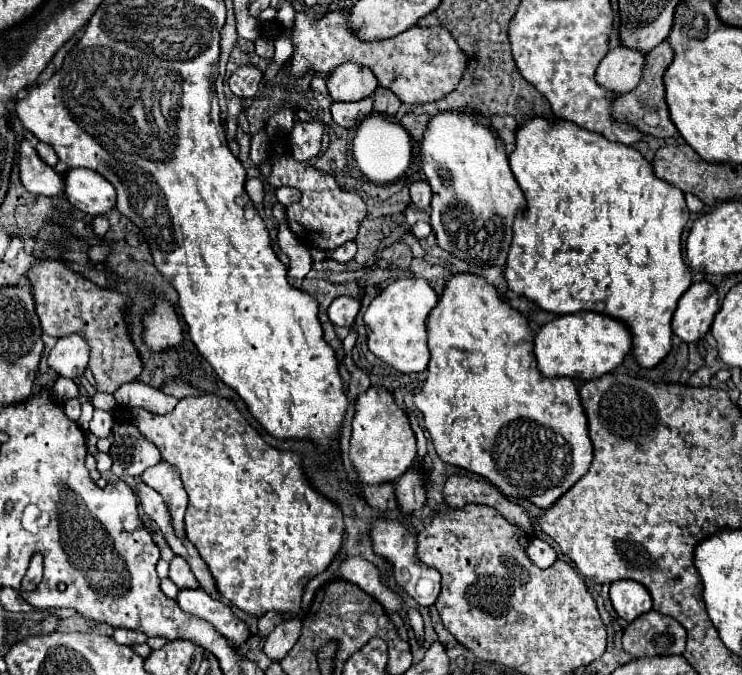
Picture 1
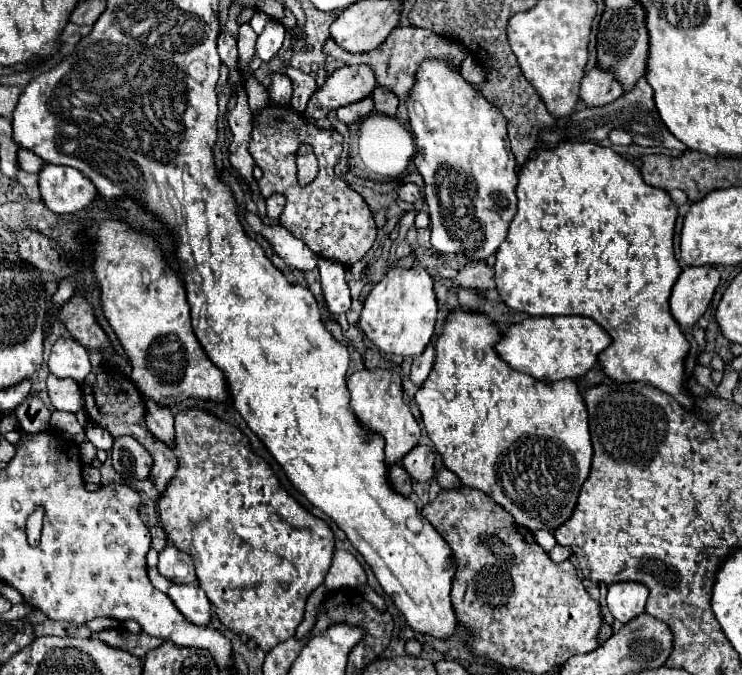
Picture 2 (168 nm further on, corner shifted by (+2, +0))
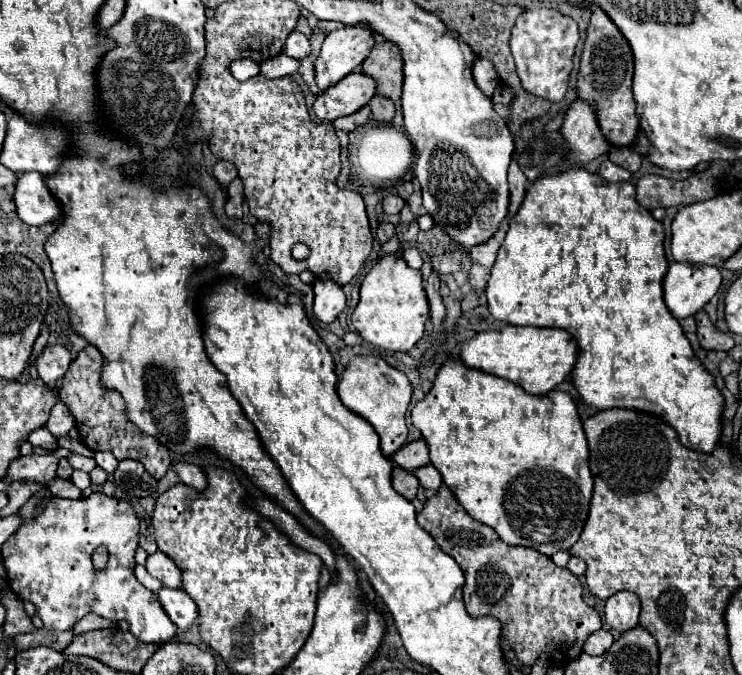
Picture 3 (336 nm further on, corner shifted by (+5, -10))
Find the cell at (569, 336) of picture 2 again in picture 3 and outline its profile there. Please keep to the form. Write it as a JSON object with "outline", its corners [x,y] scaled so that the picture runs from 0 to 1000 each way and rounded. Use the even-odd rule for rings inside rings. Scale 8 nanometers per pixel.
{"outline":[[[682,481],[674,490],[650,490],[639,502],[620,514],[623,535],[636,547],[650,547],[660,556],[685,561],[712,582],[733,585],[765,559],[779,529],[776,502],[760,487],[722,487],[722,484],[693,484]]]}

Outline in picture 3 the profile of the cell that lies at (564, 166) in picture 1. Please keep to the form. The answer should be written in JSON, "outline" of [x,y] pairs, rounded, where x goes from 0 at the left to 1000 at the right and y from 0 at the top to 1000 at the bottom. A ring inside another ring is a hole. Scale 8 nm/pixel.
{"outline":[[[768,250],[755,259],[744,262],[728,262],[714,277],[709,280],[706,298],[698,310],[698,316],[687,324],[687,336],[682,345],[679,360],[674,363],[671,381],[663,393],[658,425],[655,425],[655,440],[658,440],[658,458],[666,473],[682,476],[687,481],[717,481],[717,484],[755,484],[763,487],[779,502],[782,511],[782,526],[779,538],[771,550],[771,564],[784,585],[784,594],[790,600],[798,600],[803,606],[822,606],[822,603],[846,603],[846,606],[865,606],[865,609],[879,609],[898,621],[911,639],[922,662],[927,665],[941,665],[949,671],[957,671],[962,659],[970,650],[970,612],[973,612],[973,585],[962,570],[960,556],[949,550],[943,535],[935,529],[930,505],[925,502],[916,479],[903,467],[895,440],[892,440],[892,416],[900,401],[900,387],[895,378],[895,333],[879,321],[873,310],[868,310],[857,298],[857,280],[852,271],[838,268],[838,271],[817,271],[809,259],[798,259],[790,250]]]}

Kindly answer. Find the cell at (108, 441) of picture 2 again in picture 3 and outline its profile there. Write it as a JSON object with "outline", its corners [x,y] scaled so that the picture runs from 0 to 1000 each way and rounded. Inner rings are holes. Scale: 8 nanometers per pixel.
{"outline":[[[132,668],[132,671],[127,671],[127,680],[129,680],[132,692],[137,692],[143,701],[151,701],[156,695],[156,689],[159,689],[159,683],[156,683],[156,677],[151,671]]]}

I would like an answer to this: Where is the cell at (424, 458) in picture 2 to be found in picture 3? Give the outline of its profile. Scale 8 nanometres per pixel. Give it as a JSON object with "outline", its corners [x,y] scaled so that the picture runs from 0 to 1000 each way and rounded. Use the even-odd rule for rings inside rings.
{"outline":[[[558,653],[558,656],[544,659],[539,668],[534,668],[528,674],[528,680],[534,683],[536,692],[542,692],[550,701],[558,701],[561,695],[566,695],[566,692],[571,692],[571,689],[580,686],[580,680],[577,680],[577,662],[574,662],[571,653]]]}

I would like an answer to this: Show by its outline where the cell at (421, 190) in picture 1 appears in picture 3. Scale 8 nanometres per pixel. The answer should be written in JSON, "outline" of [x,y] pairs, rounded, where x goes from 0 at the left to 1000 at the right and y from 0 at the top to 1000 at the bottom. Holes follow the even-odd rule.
{"outline":[[[523,289],[515,295],[515,304],[518,304],[518,316],[539,316],[547,304],[547,298],[536,289]]]}

